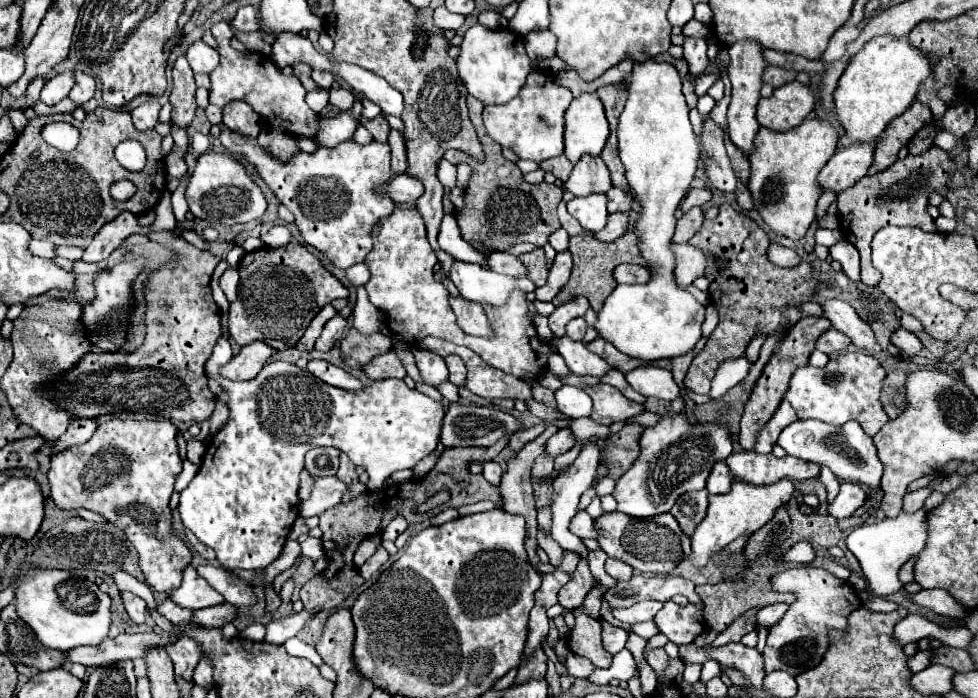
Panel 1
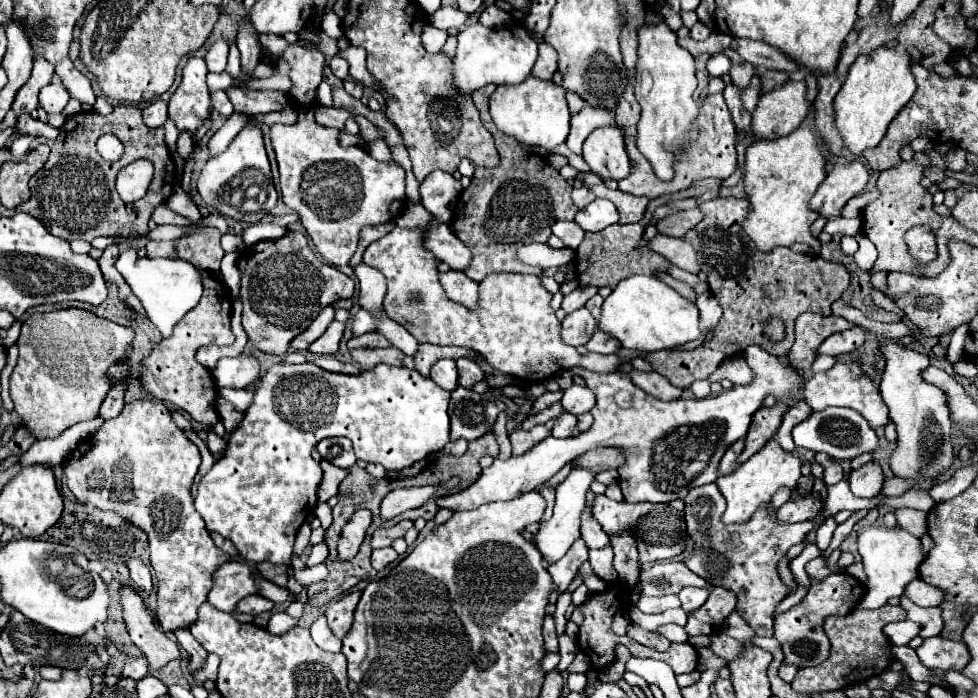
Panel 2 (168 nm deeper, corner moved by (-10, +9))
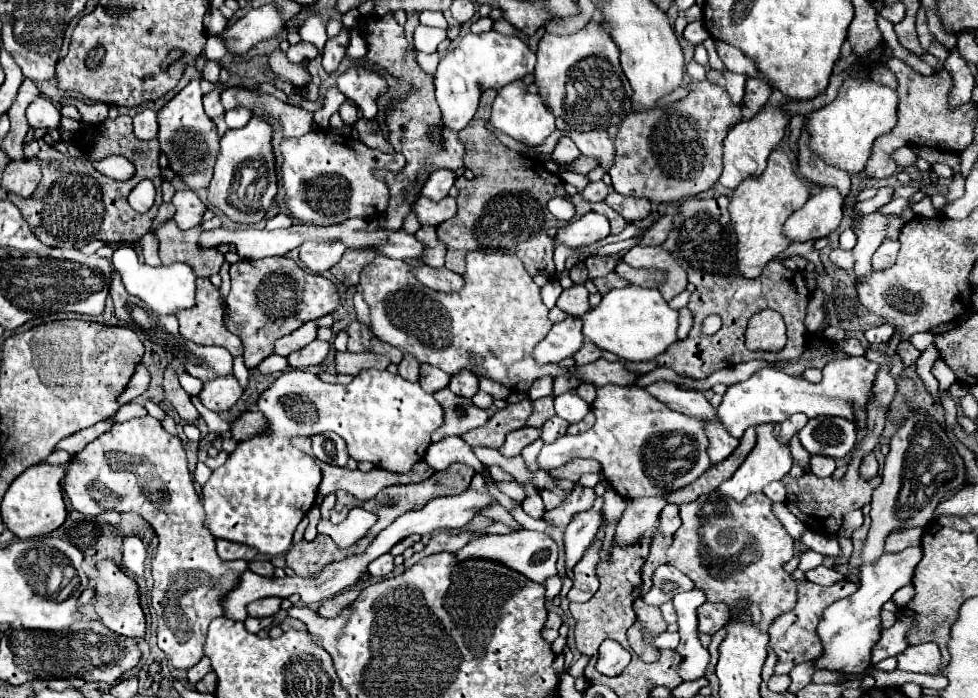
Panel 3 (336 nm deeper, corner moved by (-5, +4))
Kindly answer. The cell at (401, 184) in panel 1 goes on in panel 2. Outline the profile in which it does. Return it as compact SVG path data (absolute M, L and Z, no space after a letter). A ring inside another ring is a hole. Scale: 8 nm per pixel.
M434 170L430 172L422 182L420 182L420 198L422 198L422 206L436 214L436 218L440 222L448 222L452 218L448 206L454 204L458 200L462 192L460 182L452 176L446 174L442 170Z

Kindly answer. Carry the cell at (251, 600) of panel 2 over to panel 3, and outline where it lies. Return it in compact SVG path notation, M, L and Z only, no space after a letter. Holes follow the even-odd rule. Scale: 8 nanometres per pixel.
M265 597L261 601L253 601L247 607L247 613L249 617L273 617L279 611L281 601L283 601L281 597Z

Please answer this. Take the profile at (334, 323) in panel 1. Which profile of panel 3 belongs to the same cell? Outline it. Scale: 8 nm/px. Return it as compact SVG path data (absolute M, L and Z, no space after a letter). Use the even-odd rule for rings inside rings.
M315 339L307 347L303 347L301 351L287 355L287 363L293 369L305 369L311 365L319 365L327 357L327 353L329 353L329 343Z

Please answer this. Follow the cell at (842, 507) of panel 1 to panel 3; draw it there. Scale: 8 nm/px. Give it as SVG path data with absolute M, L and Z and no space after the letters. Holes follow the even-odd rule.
M871 451L871 453L867 453L867 455L863 457L863 461L861 461L861 475L863 475L865 479L871 479L871 477L877 475L877 469L879 469L877 457L875 457L875 453Z

